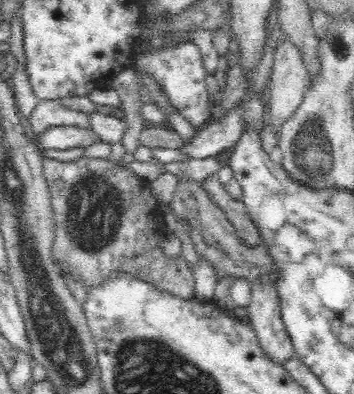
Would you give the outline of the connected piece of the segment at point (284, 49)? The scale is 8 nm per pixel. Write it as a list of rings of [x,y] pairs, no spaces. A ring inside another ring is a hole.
[[[288,36],[280,39],[273,58],[274,64],[266,82],[270,89],[268,125],[280,128],[300,107],[305,96],[304,89],[310,84],[311,78],[300,51]]]

